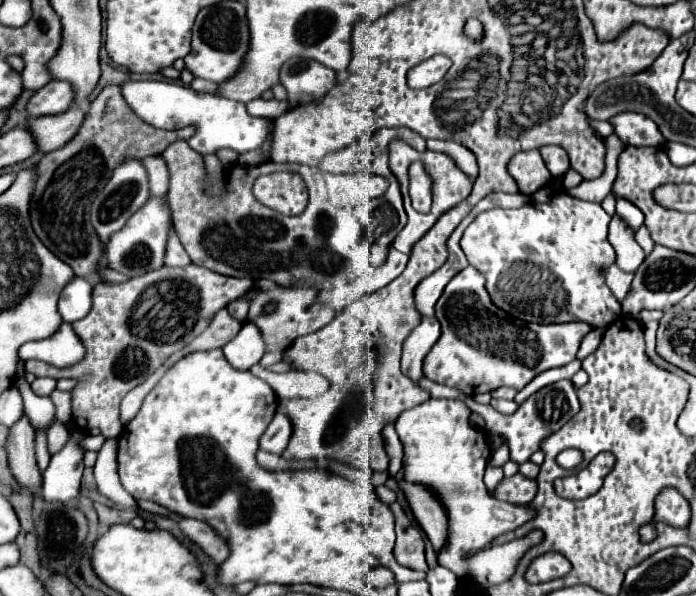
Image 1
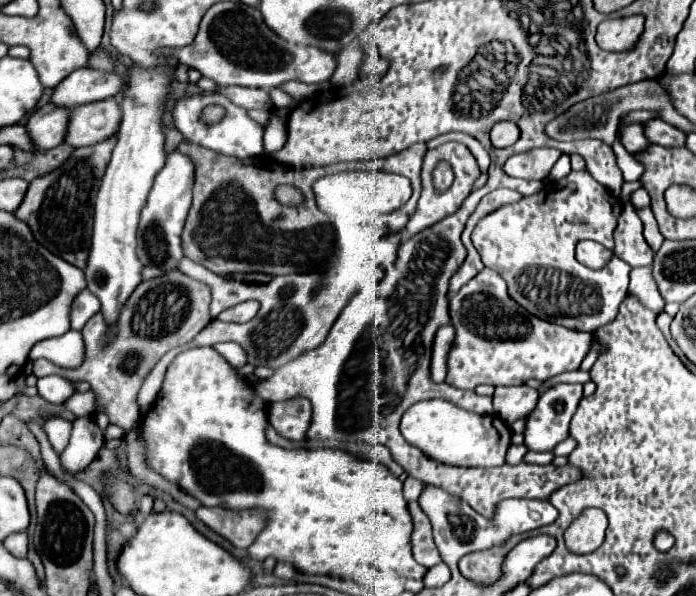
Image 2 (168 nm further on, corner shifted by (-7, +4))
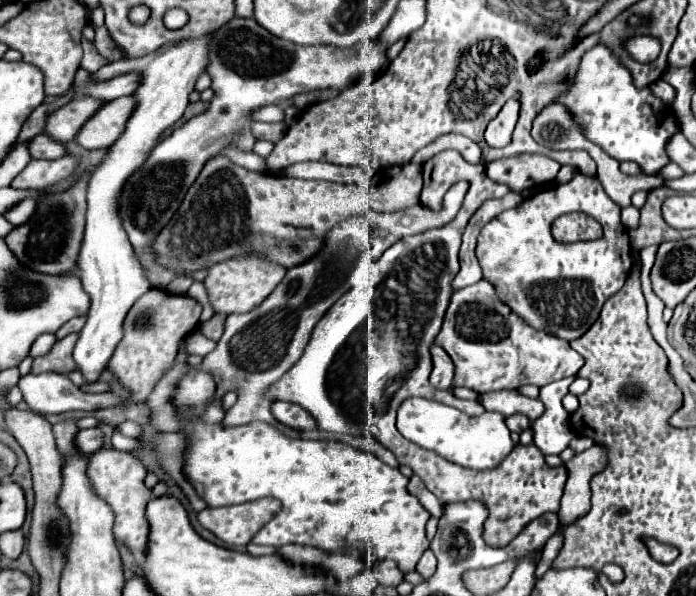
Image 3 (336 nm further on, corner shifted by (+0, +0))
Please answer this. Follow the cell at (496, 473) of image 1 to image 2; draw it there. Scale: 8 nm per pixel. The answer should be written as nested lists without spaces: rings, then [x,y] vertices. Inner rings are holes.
[[[523,444],[521,446],[511,446],[509,452],[507,452],[507,456],[505,456],[505,462],[507,464],[519,464],[523,460],[525,452],[527,452],[527,448]]]

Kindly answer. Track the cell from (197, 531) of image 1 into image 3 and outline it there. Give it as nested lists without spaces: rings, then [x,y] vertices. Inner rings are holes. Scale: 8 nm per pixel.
[[[258,498],[226,508],[206,508],[198,514],[204,528],[230,546],[246,546],[254,534],[280,512],[276,498]]]

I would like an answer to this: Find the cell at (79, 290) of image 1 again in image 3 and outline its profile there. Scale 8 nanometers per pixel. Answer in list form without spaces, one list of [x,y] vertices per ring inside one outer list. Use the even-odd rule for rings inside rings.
[[[80,316],[80,318],[72,318],[70,322],[66,322],[66,324],[56,332],[56,338],[64,338],[64,336],[68,336],[68,334],[72,334],[72,332],[80,332],[82,326],[84,326],[84,322],[86,322],[84,316]]]

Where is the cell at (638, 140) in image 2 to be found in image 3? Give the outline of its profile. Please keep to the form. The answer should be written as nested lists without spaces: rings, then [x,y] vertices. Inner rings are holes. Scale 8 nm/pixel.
[[[596,44],[582,56],[574,80],[570,80],[568,88],[554,102],[568,108],[582,134],[610,158],[636,162],[642,174],[658,174],[670,162],[666,144],[680,132],[676,112],[668,110],[668,104],[658,100],[650,88],[636,88],[632,74],[606,44]]]

